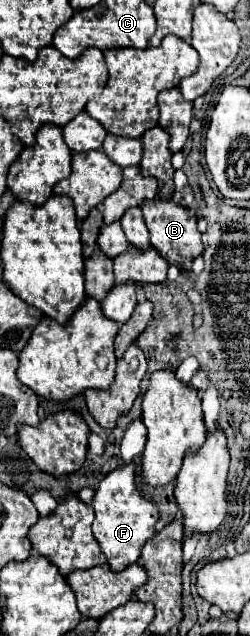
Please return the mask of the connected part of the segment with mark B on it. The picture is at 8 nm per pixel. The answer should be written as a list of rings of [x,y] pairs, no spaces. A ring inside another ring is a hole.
[[[172,198],[170,200],[144,200],[142,202],[142,212],[144,212],[144,220],[146,226],[150,230],[150,242],[152,246],[174,266],[182,268],[182,270],[190,270],[192,260],[202,254],[202,240],[200,240],[200,232],[196,228],[196,216],[190,214],[188,208],[176,204]]]

